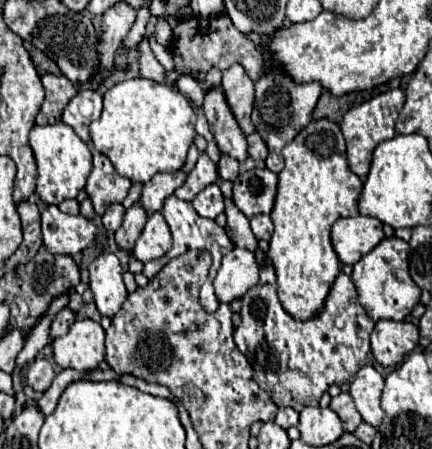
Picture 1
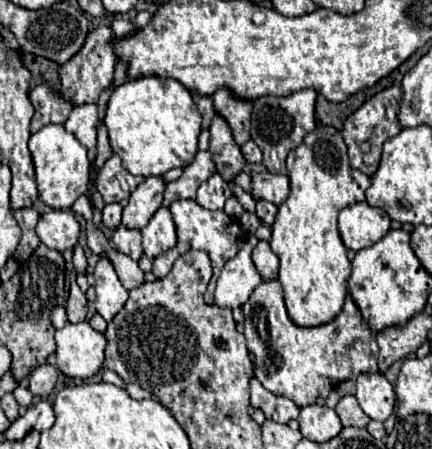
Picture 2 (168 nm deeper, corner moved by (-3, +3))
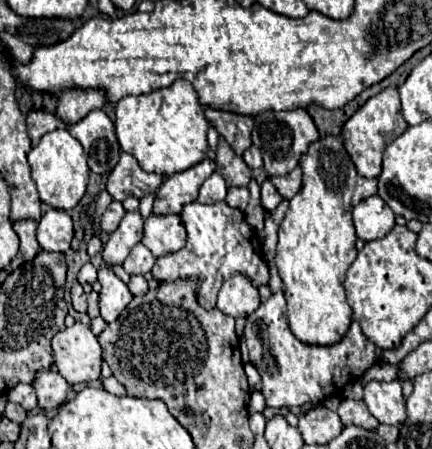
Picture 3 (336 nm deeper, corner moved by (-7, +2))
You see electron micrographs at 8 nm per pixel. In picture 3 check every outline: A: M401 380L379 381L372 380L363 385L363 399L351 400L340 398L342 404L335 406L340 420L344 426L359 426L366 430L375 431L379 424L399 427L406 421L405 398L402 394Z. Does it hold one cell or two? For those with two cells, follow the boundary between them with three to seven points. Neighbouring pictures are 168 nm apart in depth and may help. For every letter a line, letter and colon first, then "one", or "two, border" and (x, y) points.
A: two, border (363, 399), (367, 410), (379, 423)

